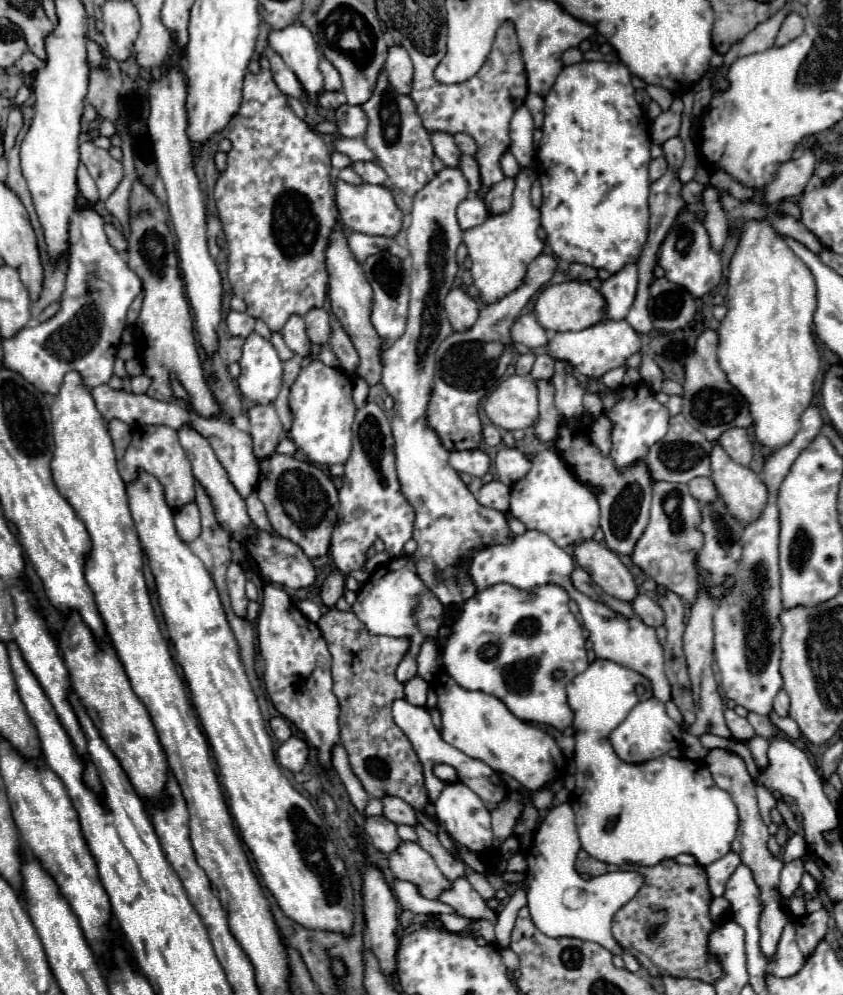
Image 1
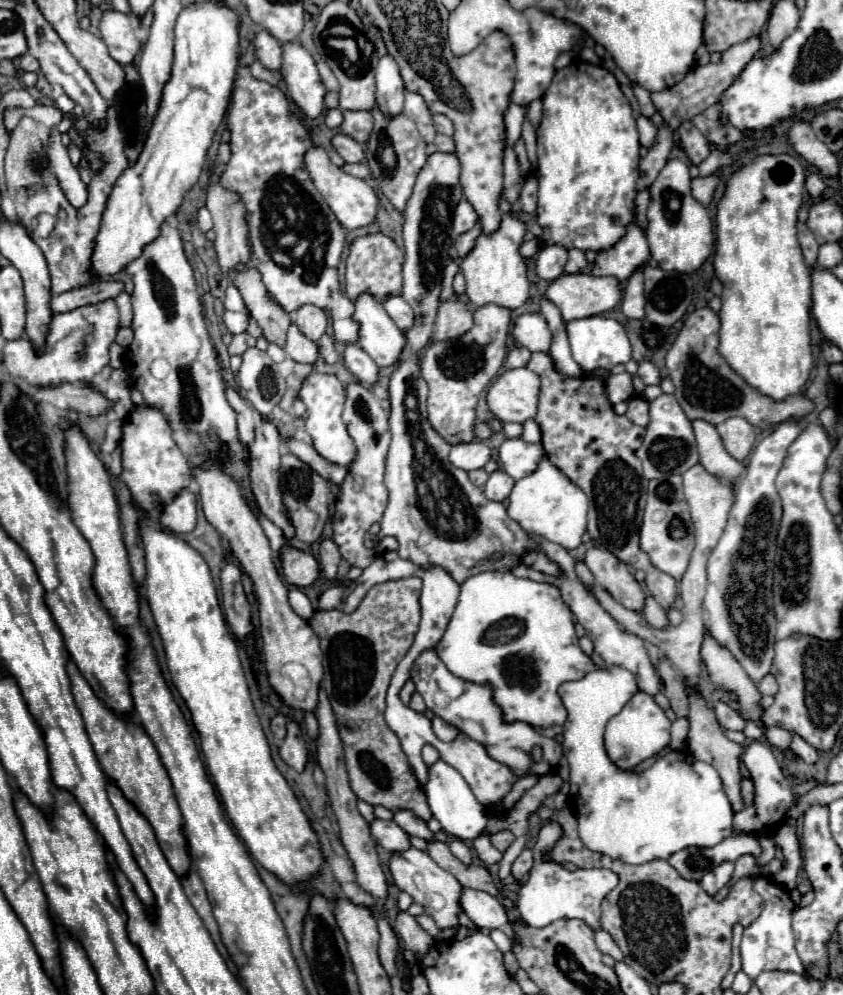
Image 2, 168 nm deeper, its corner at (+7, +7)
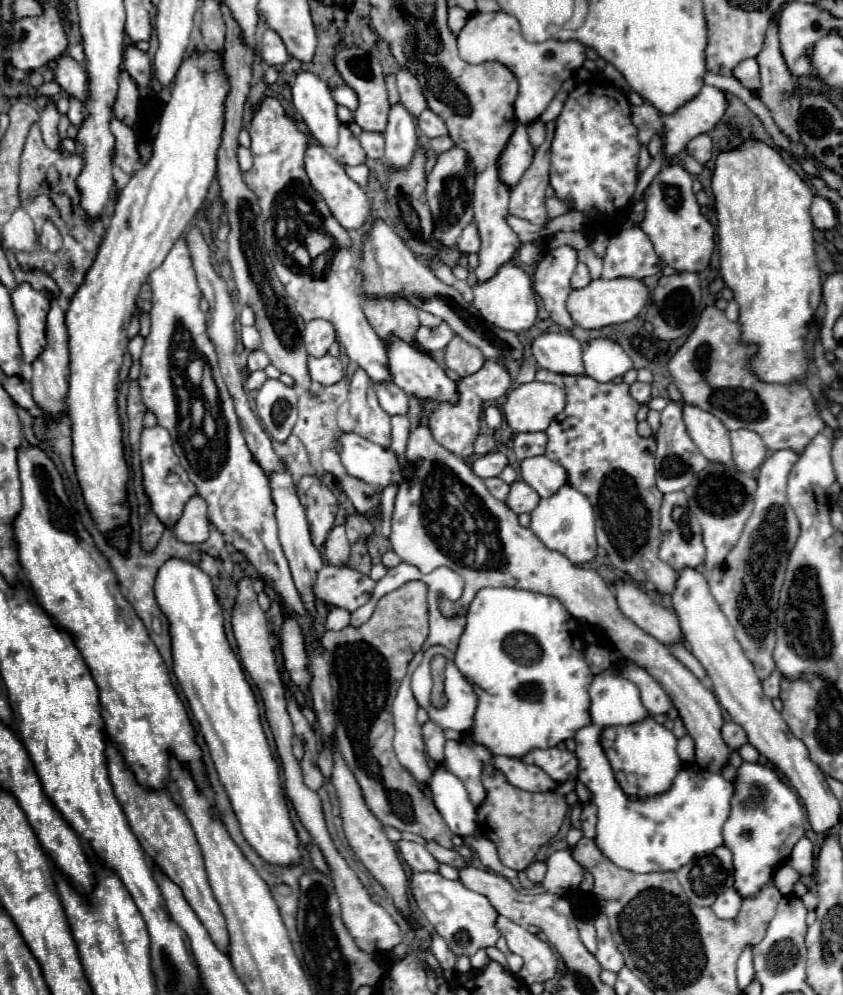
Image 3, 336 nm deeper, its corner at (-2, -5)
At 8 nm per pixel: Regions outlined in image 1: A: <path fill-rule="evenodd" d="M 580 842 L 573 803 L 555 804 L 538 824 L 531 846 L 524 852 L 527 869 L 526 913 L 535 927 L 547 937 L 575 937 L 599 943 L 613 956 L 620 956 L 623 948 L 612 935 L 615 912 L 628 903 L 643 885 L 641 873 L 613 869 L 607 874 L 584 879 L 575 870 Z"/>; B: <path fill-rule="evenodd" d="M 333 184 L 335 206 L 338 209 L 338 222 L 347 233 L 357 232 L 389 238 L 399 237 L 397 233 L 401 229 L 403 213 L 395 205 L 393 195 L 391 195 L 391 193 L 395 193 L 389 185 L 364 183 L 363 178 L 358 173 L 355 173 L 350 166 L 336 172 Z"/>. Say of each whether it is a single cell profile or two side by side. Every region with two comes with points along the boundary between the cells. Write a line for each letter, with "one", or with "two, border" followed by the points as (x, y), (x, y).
A: one
B: two, border (336, 177), (350, 184), (363, 183)

